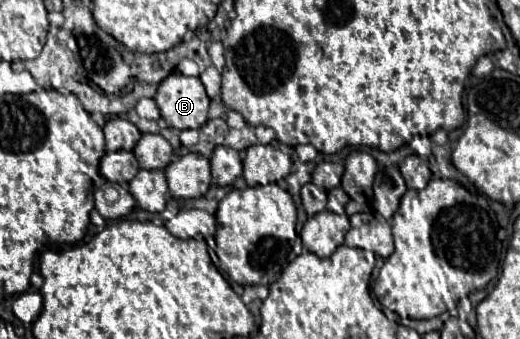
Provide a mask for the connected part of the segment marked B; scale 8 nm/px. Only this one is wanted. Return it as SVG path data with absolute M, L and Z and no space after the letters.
M172 72L166 76L154 96L160 116L176 130L200 128L208 120L208 94L200 78L188 78Z

